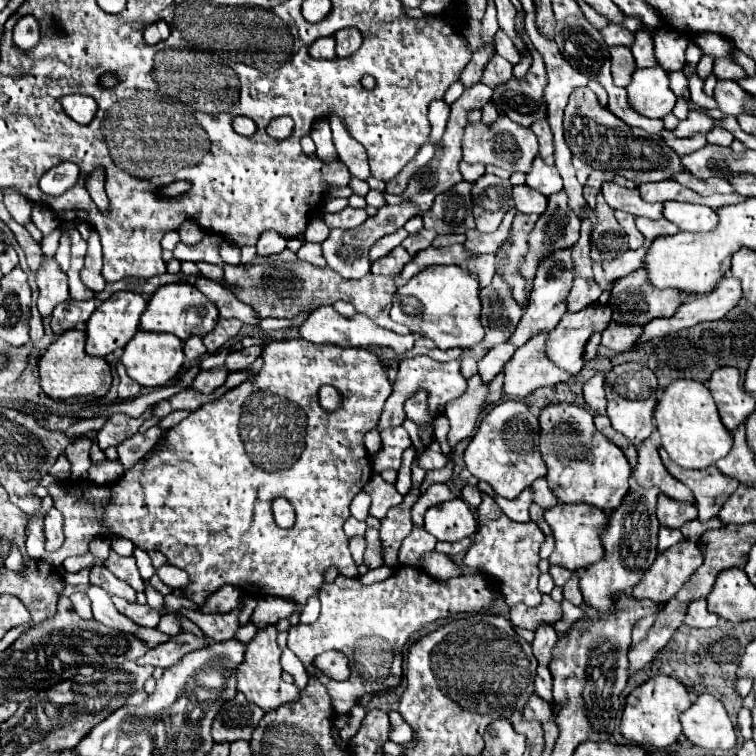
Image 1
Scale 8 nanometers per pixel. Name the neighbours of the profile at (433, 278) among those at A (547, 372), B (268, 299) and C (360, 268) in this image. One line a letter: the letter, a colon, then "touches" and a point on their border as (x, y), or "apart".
A: apart
B: touches (390, 310)
C: apart

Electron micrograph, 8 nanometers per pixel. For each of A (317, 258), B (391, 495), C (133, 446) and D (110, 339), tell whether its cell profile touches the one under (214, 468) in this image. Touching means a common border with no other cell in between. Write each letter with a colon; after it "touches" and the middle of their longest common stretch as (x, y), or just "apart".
A: apart
B: touches (368, 482)
C: touches (142, 458)
D: apart

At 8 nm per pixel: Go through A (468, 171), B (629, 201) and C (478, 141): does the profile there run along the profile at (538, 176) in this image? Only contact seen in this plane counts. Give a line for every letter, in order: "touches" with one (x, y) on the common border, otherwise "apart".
A: apart
B: apart
C: touches (530, 165)

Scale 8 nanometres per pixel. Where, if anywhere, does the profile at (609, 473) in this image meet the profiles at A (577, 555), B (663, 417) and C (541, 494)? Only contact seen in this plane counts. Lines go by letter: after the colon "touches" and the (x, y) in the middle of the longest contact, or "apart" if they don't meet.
A: touches (586, 503)
B: apart
C: touches (552, 490)

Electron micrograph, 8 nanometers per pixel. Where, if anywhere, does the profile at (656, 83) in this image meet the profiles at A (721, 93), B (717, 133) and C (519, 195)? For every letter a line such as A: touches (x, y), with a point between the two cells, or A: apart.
A: apart
B: apart
C: apart

